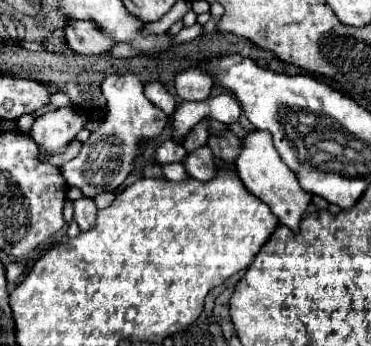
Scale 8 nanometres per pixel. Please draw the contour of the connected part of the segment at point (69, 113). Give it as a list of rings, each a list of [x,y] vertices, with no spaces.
[[[75,107],[53,109],[35,119],[29,135],[47,153],[63,153],[71,139],[83,129],[85,121],[85,113]]]

